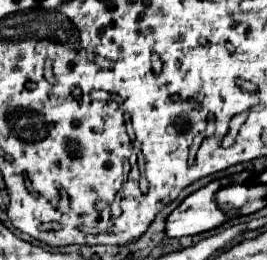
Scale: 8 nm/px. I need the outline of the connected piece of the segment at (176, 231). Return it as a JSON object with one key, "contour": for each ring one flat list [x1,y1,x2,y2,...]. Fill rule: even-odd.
{"contour":[[226,177,222,181,212,181,206,187,192,193,190,197,186,197,168,217,166,235,168,237,198,235,198,233,210,231,214,227,220,227,224,221,228,221,232,215,236,215,232,211,220,209,214,199,216,191,230,183,232,183,232,177]]}

